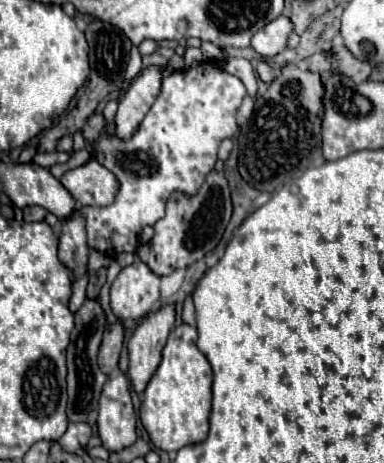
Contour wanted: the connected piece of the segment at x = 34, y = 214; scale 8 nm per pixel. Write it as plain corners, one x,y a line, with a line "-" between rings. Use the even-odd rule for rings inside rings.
31,205
31,207
23,209
23,215
25,215
25,221
43,221
47,215
47,209
43,209
39,205

